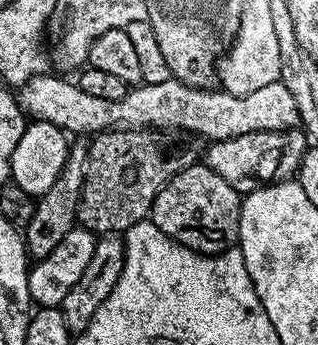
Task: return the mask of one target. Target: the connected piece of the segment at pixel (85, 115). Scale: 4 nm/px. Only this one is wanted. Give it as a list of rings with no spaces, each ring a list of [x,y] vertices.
[[[46,73],[20,84],[17,100],[21,111],[28,118],[53,124],[71,135],[94,135],[114,129],[151,128],[189,131],[213,142],[227,140],[231,136],[242,136],[245,133],[291,131],[300,122],[295,97],[280,80],[271,82],[264,88],[255,89],[247,95],[235,95],[224,89],[189,86],[172,78],[162,84],[138,84],[130,88],[124,97],[110,101],[84,93],[72,80],[67,81],[53,76],[53,73]]]

